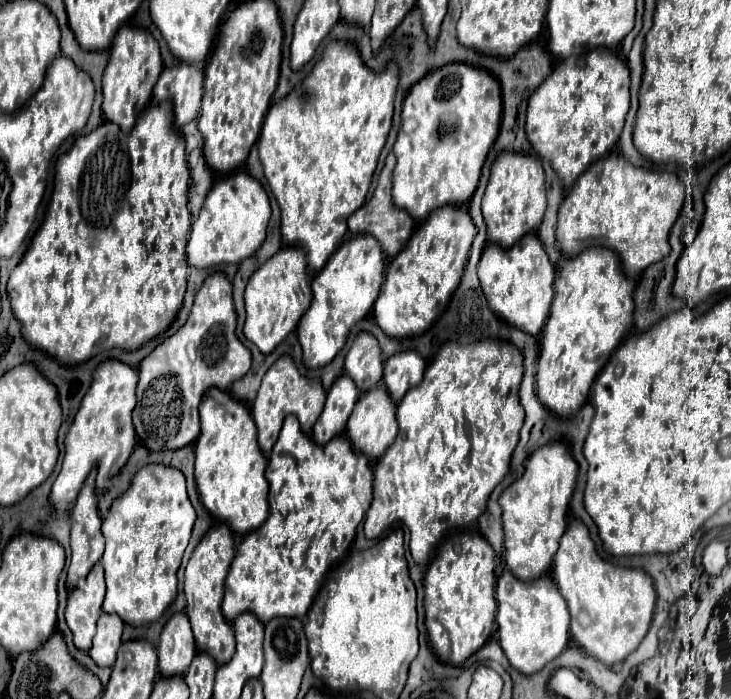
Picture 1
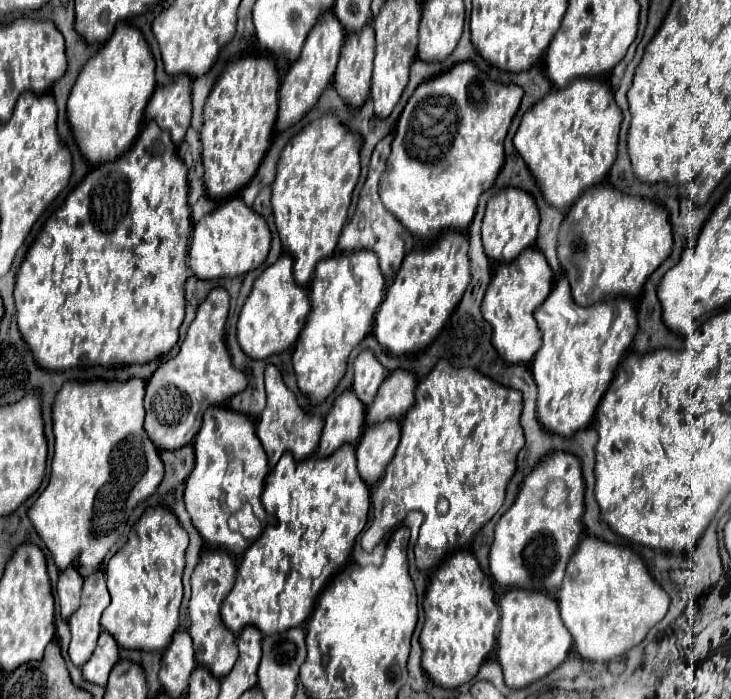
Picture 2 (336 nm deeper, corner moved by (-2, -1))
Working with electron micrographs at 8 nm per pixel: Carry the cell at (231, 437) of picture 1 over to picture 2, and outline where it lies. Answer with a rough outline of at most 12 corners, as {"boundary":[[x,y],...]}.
{"boundary":[[204,412],[184,502],[210,546],[244,554],[230,516],[260,496],[268,462],[256,426]]}

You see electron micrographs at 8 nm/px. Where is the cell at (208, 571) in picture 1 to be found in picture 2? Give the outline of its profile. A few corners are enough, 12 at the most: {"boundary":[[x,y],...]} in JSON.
{"boundary":[[204,550],[188,604],[196,660],[216,678],[238,660],[220,606],[236,564]]}

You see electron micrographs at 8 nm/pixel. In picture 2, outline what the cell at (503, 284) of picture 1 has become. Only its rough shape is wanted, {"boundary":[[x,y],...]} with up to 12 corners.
{"boundary":[[538,248],[500,264],[482,314],[508,364],[542,344],[532,312],[552,290]]}

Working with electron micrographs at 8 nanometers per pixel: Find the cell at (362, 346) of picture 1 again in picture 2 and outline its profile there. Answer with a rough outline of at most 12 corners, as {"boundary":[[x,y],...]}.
{"boundary":[[372,352],[354,360],[352,390],[364,406],[372,404],[384,366]]}

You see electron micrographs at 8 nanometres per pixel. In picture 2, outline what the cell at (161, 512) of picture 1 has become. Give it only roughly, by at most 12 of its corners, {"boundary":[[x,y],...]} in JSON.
{"boundary":[[140,516],[110,558],[102,628],[154,652],[178,628],[188,534]]}

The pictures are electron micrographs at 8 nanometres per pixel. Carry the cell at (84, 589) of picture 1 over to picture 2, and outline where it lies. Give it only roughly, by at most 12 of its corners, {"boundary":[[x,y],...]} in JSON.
{"boundary":[[104,572],[84,578],[80,608],[68,618],[68,654],[92,656],[108,604]]}

